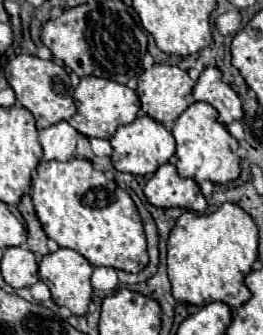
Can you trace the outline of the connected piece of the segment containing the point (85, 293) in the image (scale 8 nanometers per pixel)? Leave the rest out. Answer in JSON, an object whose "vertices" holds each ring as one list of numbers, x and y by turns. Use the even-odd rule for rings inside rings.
{"vertices":[[58,249,56,253,48,253,38,265,40,279,48,285,52,301,68,307,80,317,88,313,92,297,92,271,94,267,74,249]]}

